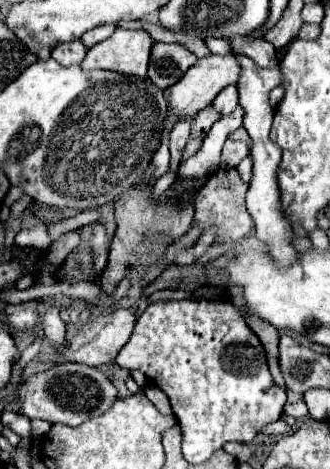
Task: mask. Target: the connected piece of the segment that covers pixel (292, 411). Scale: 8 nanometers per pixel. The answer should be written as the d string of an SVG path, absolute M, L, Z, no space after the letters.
M299 399L299 401L291 403L291 405L287 405L287 407L285 407L285 415L287 415L287 417L295 417L295 419L307 417L307 405L305 405L305 401Z

